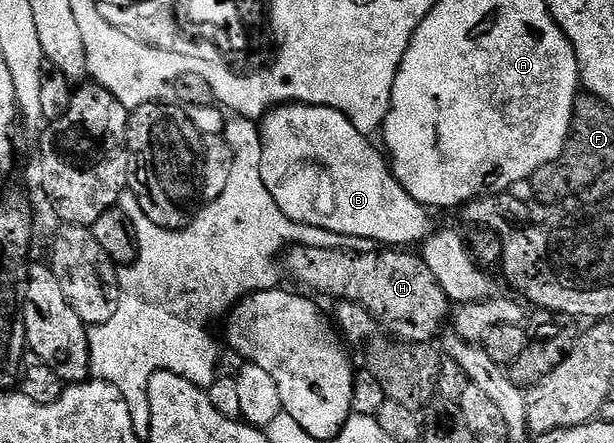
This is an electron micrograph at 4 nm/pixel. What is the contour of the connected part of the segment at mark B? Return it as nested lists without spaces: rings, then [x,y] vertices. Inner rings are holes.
[[[288,103],[285,105],[277,105],[275,108],[270,109],[267,112],[267,116],[262,118],[259,125],[259,134],[261,135],[261,163],[259,164],[259,170],[261,171],[261,183],[265,183],[265,191],[269,191],[269,195],[273,195],[273,203],[277,203],[277,207],[281,207],[281,211],[289,219],[293,219],[297,223],[302,225],[308,225],[309,227],[317,227],[318,229],[324,229],[330,233],[336,233],[337,235],[345,235],[346,237],[356,237],[357,239],[369,239],[375,242],[379,247],[391,247],[394,241],[404,241],[404,246],[415,247],[420,243],[427,240],[433,232],[433,224],[431,225],[432,214],[428,212],[424,206],[419,205],[409,195],[409,191],[405,191],[405,187],[401,187],[401,183],[395,178],[395,173],[391,170],[388,158],[375,150],[375,145],[370,136],[356,129],[349,131],[348,126],[343,123],[339,123],[339,126],[334,129],[331,125],[319,126],[319,121],[336,121],[337,123],[343,121],[341,111],[333,111],[333,107],[321,107],[320,105],[297,105],[294,103]]]

